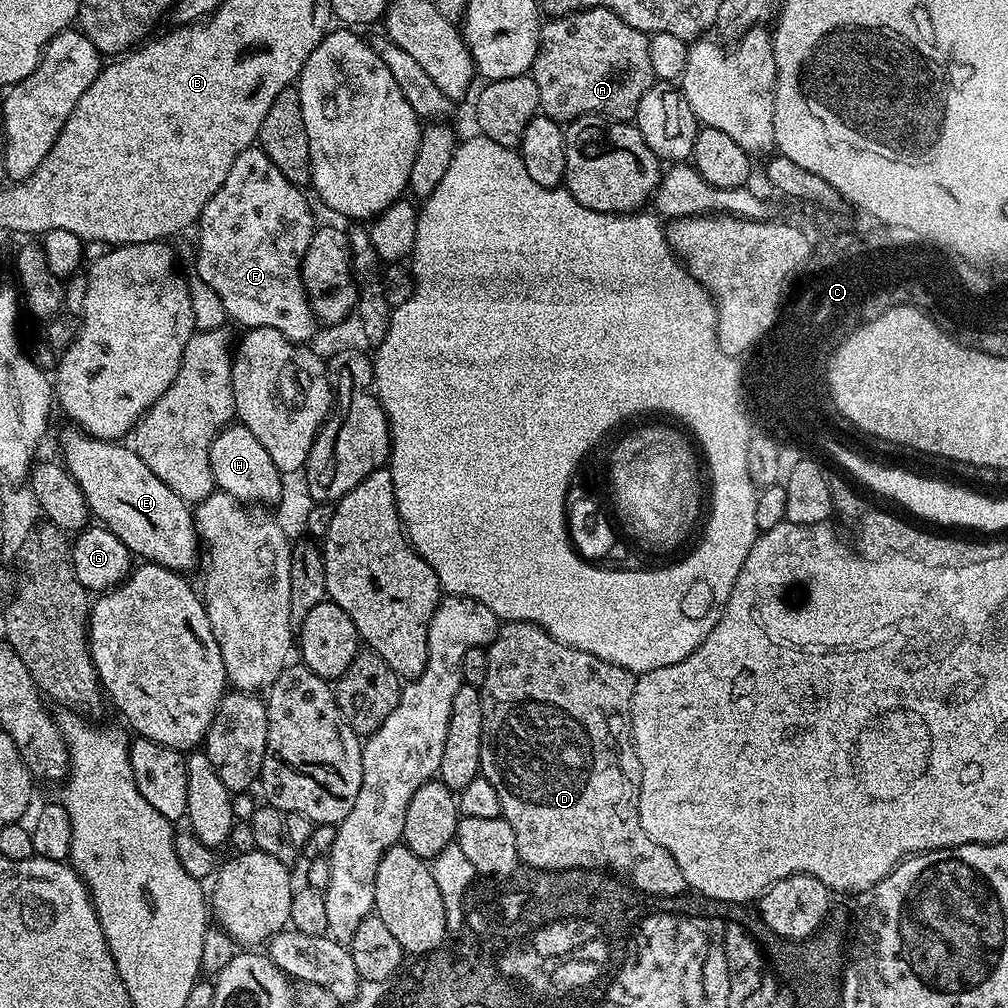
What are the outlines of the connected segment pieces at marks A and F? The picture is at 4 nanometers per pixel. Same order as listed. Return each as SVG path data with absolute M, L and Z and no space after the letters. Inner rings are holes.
M583 8L568 16L545 19L540 26L540 45L530 69L532 81L538 86L539 111L557 122L577 120L579 116L607 118L612 122L635 121L642 94L646 94L656 80L654 66L650 66L648 42L645 33L622 22L622 18L608 8Z
M260 147L242 150L242 154L234 158L234 166L230 166L226 182L218 186L214 198L206 202L200 215L200 245L196 248L195 275L206 282L206 286L210 286L218 298L222 298L222 306L229 321L237 320L244 324L245 329L273 328L287 340L308 342L318 329L318 321L312 315L312 307L304 293L300 267L310 246L314 223L312 208L300 192L303 192L301 185L291 184L286 174L282 174L282 170L278 170L278 166L266 158Z

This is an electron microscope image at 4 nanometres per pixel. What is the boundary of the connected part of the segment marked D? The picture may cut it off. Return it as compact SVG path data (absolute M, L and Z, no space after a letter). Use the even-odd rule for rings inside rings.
M528 620L507 621L496 639L487 645L486 651L490 670L486 670L486 682L479 688L484 715L480 770L490 782L490 786L498 790L500 814L506 822L510 822L510 830L514 830L514 842L518 842L520 862L528 868L587 868L601 874L611 874L621 881L624 879L624 882L631 885L635 891L652 898L673 898L672 896L676 895L679 897L679 892L685 891L686 885L682 870L678 870L678 862L674 862L672 855L658 842L654 842L654 838L650 838L646 830L642 830L640 821L640 763L632 741L632 699L636 676L622 666L614 666L594 654L586 654L586 650L578 650L558 642L546 629L539 628L537 624L532 624Z

